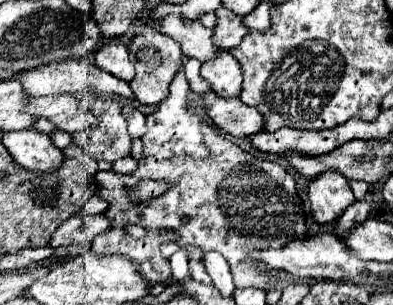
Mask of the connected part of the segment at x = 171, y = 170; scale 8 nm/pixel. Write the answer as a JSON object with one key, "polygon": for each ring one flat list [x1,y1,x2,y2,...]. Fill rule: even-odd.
{"polygon":[[181,69,171,83,169,97,159,105,159,111,147,115,147,133,141,137,143,159,139,161,139,167,129,175,115,171,97,173,97,181,103,187,99,197,111,203,105,215,113,227,95,239,93,251,99,255,127,255,139,267,139,273,155,285,167,281,171,275,169,261,163,259,159,251,163,243,161,229,171,229,179,233,177,245,183,251,191,245,201,247,203,253,219,251,231,265,235,287,277,287,283,281,283,271,271,271,271,267,251,261,249,253,263,251,267,247,283,247,291,243,291,239,307,237,305,213,295,189,295,179,279,163,245,153,223,137,217,127,203,123,187,103,189,95,191,89],[143,177,163,181,169,189,151,199,145,207,133,207,129,205,127,189],[125,225,141,225,145,229,145,237,129,237,125,233]]}

